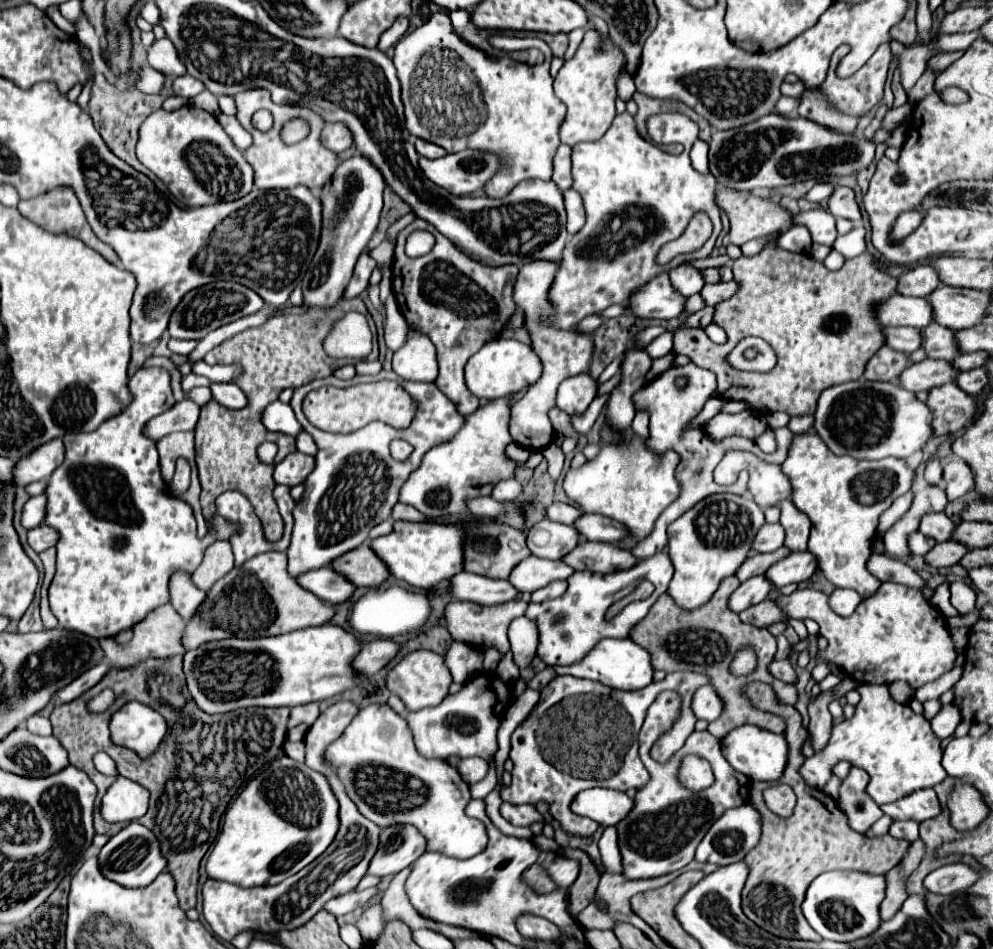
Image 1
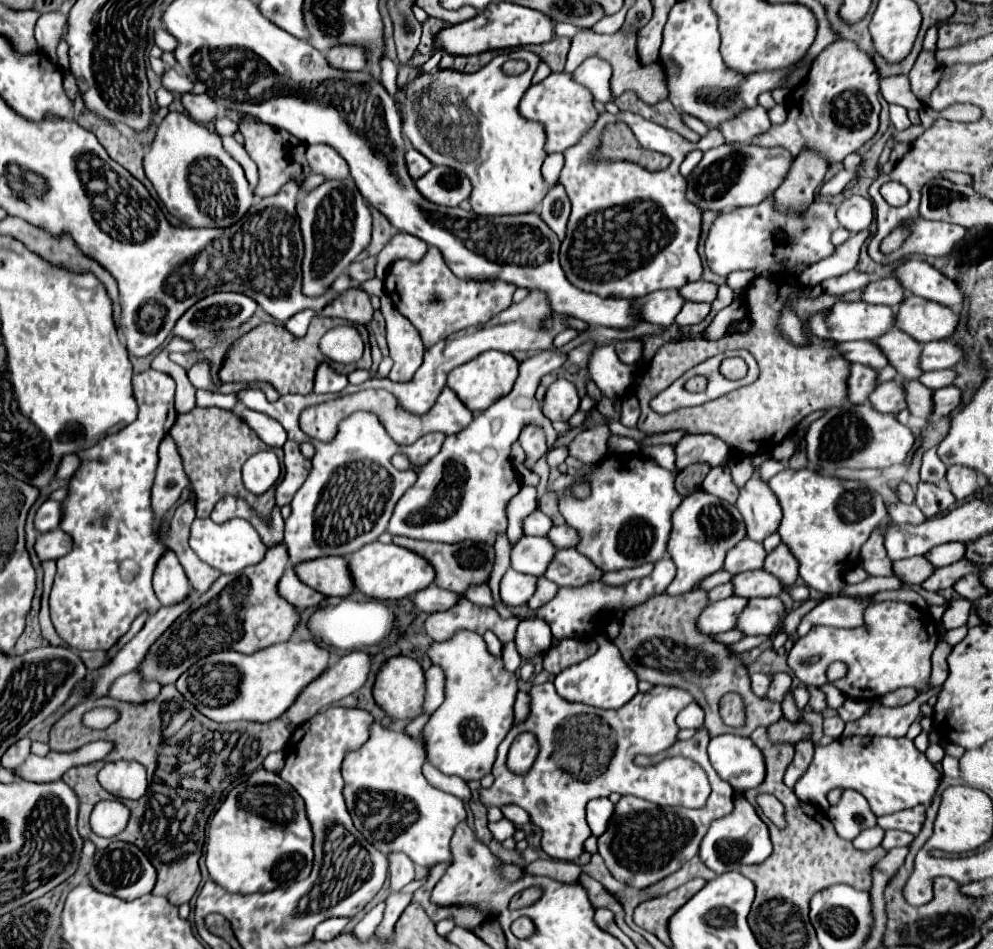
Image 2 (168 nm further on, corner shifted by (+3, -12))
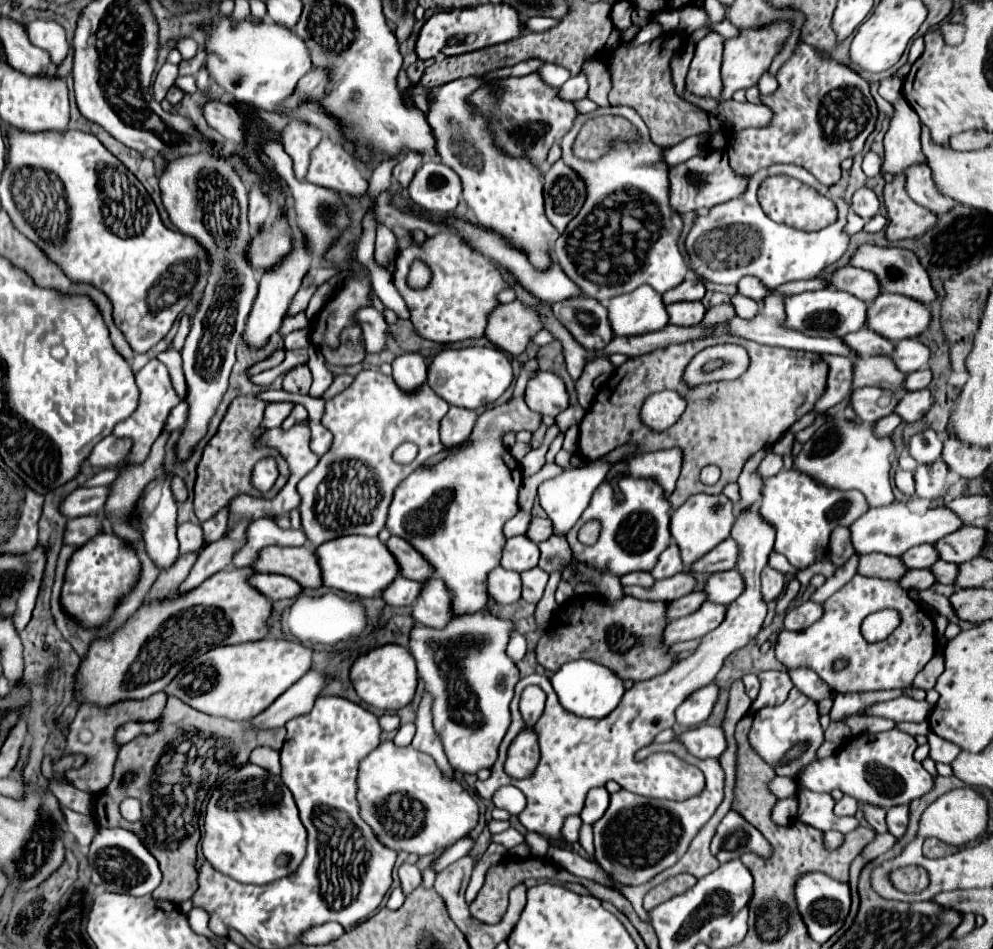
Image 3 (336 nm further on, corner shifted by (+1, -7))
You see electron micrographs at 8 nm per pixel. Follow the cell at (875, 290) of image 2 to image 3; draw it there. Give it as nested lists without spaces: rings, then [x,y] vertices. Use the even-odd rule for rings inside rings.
[[[854,266],[840,268],[830,278],[830,286],[844,290],[844,292],[860,298],[860,300],[866,300],[866,302],[874,302],[874,298],[878,294],[882,294],[878,290],[878,278],[874,278],[874,274],[870,274],[868,270],[854,268]]]

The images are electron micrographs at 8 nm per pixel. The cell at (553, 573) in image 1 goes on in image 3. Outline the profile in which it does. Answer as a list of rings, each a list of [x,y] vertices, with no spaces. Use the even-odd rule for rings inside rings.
[[[498,566],[488,574],[488,594],[500,604],[512,604],[520,600],[522,578],[518,572]]]

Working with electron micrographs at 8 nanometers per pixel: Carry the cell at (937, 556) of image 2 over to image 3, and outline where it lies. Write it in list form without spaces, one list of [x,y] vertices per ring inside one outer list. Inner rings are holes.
[[[922,544],[922,546],[914,546],[906,554],[902,554],[902,560],[908,568],[930,568],[940,558],[938,558],[938,550],[934,550],[934,546]]]

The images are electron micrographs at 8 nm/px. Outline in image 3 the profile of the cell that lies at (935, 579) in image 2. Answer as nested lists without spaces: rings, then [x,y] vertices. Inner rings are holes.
[[[922,568],[922,570],[910,570],[902,580],[900,580],[902,588],[906,590],[926,590],[934,584],[934,574],[930,574],[928,568]]]

